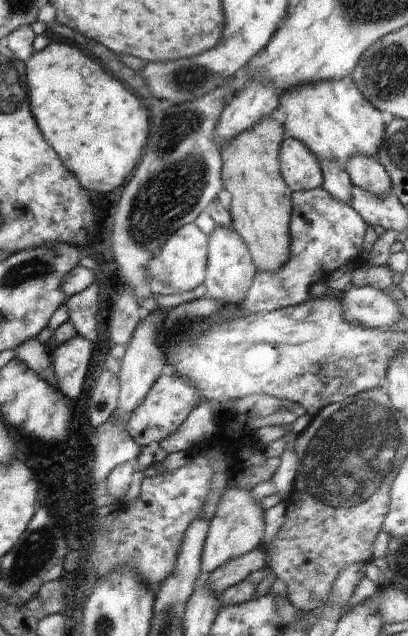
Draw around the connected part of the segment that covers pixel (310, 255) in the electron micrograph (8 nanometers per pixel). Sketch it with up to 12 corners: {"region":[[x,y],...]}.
{"region":[[324,188],[292,194],[290,258],[240,305],[272,312],[360,262],[367,222]]}

